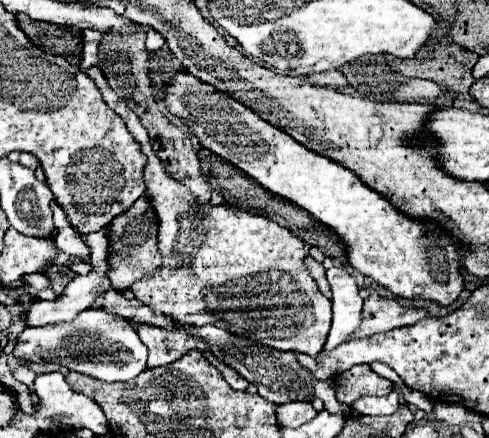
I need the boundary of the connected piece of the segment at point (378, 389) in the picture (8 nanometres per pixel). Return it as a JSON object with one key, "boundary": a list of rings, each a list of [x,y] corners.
{"boundary":[[[358,364],[332,378],[338,402],[352,406],[362,396],[386,396],[394,384],[378,376],[370,366]]]}

